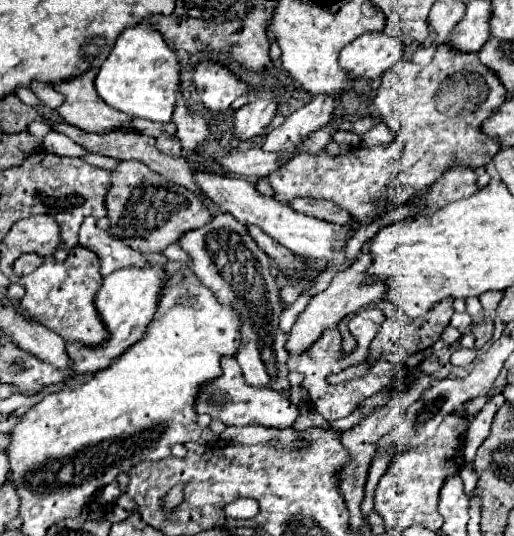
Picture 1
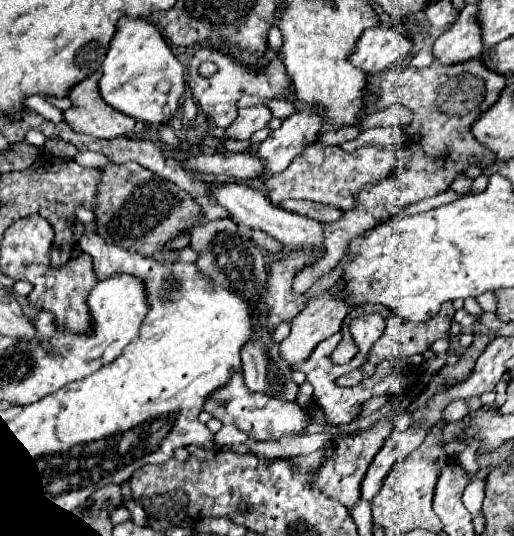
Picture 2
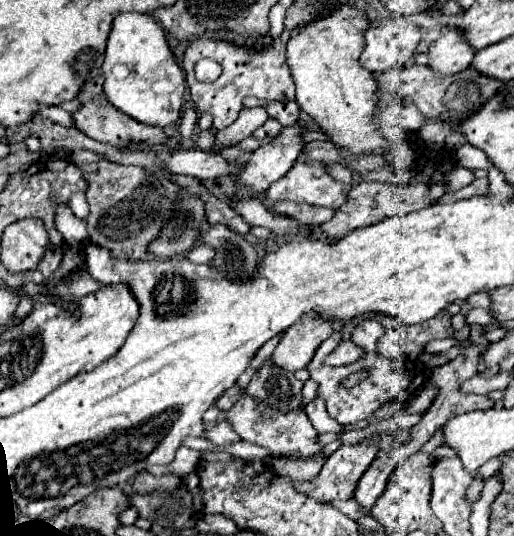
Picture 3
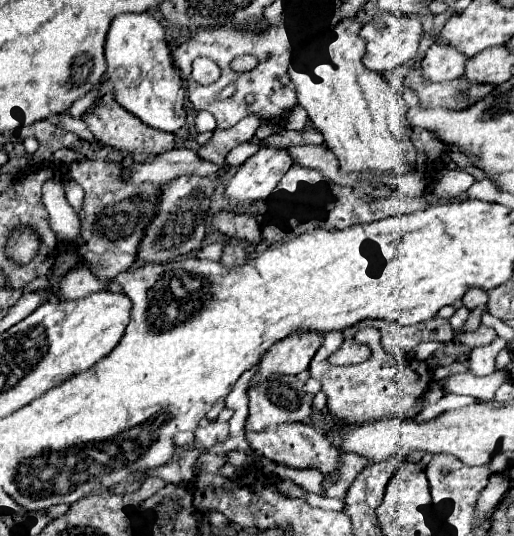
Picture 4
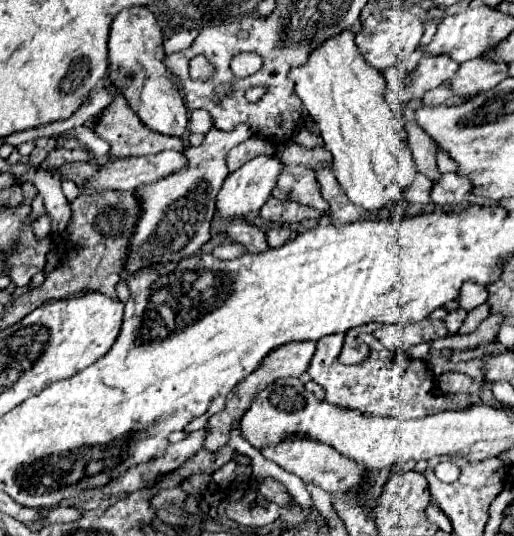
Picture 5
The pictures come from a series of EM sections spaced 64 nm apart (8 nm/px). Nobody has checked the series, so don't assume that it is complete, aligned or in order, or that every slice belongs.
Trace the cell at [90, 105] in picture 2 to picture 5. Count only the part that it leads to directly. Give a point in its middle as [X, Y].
[118, 125]

